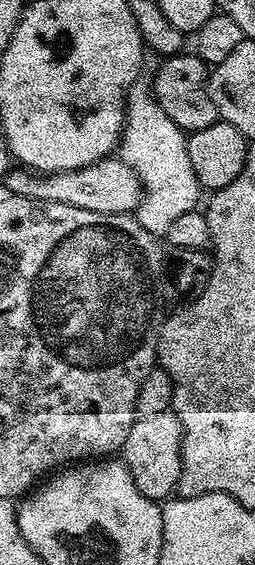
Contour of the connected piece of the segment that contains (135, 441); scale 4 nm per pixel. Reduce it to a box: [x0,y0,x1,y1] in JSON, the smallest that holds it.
[121,411,183,503]

